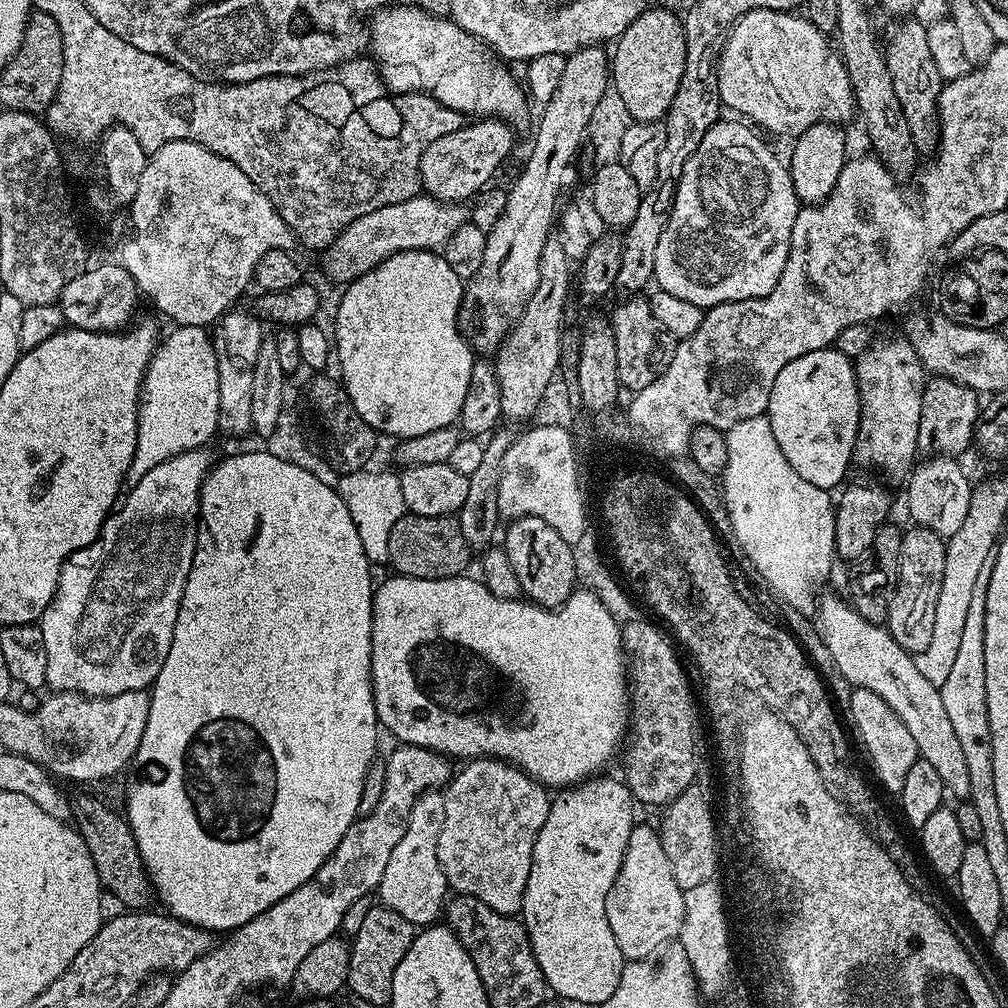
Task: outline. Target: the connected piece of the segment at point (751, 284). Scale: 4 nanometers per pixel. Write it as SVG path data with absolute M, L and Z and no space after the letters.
M721 119L711 128L686 162L677 184L668 225L658 239L654 253L655 287L703 310L728 300L757 300L778 286L778 278L782 278L782 270L790 254L794 218L802 207L794 190L791 171L785 161L783 164L764 145L765 137L739 119L728 119L732 120Z

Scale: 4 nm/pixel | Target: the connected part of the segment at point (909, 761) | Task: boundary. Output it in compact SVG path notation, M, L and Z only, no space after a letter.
M852 688L852 697L848 700L848 712L852 715L852 724L872 759L872 768L876 776L892 791L892 794L899 794L902 790L902 782L906 782L906 770L914 766L918 758L916 743L910 736L906 726L890 710L890 706L874 690L869 688Z

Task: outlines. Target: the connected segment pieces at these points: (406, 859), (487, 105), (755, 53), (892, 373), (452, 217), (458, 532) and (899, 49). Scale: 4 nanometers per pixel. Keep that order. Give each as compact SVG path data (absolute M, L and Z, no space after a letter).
M443 791L424 793L418 802L414 802L406 834L402 834L402 842L394 846L394 854L390 854L390 862L386 862L386 874L382 874L378 889L379 903L394 910L394 914L402 914L402 918L406 918L406 922L414 926L437 923L446 908L444 895L449 895L450 889L448 879L438 862L438 834L442 830L442 822L446 822Z
M410 2L397 3L394 8L379 9L371 17L372 25L366 28L366 44L372 53L384 87L392 94L427 94L439 104L455 112L463 112L465 117L495 118L513 126L519 126L528 116L529 97L525 89L508 73L509 65L501 60L488 45L476 36L462 30L450 18L444 20L440 14L416 8Z
M755 8L754 10L750 10L732 27L732 32L728 35L728 39L724 41L724 49L720 55L720 65L718 66L718 94L720 95L721 105L723 105L727 111L728 108L732 111L729 113L751 122L757 129L765 128L765 130L760 129L765 133L773 132L776 136L789 136L789 138L800 136L806 129L815 124L843 125L845 123L843 120L848 120L851 116L853 119L854 116L854 101L852 98L850 78L848 77L848 71L846 70L844 61L840 58L839 51L837 51L833 45L832 48L828 45L829 37L825 35L825 33L819 32L803 15L796 15L800 14L797 14L795 11L776 12L772 8Z
M904 338L871 343L854 360L860 391L860 421L856 435L855 463L885 472L892 480L903 481L918 460L918 426L926 371L915 350Z
M417 194L406 202L394 202L394 206L382 206L382 210L370 210L370 214L362 214L362 218L350 222L350 226L323 249L324 272L334 283L347 286L399 252L443 249L454 230L466 223L466 212L462 209L460 204L445 204L433 196Z
M455 515L400 517L390 531L389 558L387 563L393 573L414 578L450 578L463 576L469 571L470 549L466 538L462 538L462 526Z
M908 18L892 36L892 41L883 49L884 60L888 63L890 78L894 82L894 94L902 102L902 114L906 114L906 124L909 127L911 141L919 155L935 153L940 141L938 119L938 101L942 81L938 68L934 66L934 58L930 55L930 46L926 42L927 27L918 21Z

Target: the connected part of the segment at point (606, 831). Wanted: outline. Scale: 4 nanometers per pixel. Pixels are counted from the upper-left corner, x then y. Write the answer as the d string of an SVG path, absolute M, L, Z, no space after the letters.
M600 779L561 791L557 795L560 797L552 800L550 814L546 814L546 822L534 842L530 878L520 907L522 923L528 929L534 958L542 970L545 985L551 991L553 988L561 1001L573 1000L576 1004L592 1006L606 1002L606 998L614 994L626 963L618 942L614 942L614 930L610 930L610 922L606 922L606 894L610 894L610 886L614 886L618 878L634 823L634 797L627 783L623 779Z

